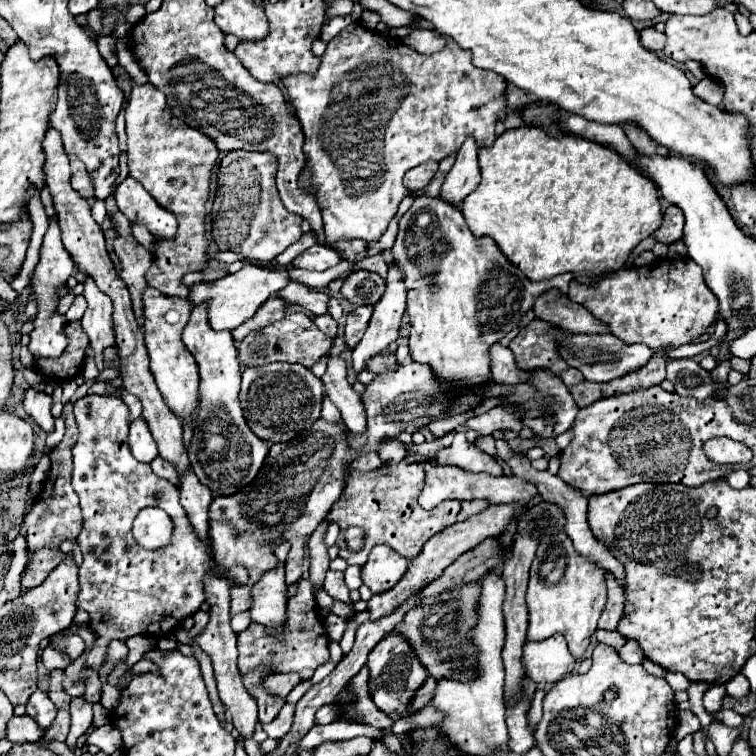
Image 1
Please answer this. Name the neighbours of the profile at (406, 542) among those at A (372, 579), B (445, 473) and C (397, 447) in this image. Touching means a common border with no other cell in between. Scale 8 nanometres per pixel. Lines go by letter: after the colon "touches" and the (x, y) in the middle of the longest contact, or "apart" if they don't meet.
A: touches (389, 547)
B: touches (424, 485)
C: touches (393, 462)

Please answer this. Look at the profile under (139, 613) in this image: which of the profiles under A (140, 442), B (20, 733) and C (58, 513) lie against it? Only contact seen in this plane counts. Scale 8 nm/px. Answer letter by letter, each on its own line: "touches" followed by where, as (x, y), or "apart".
A: touches (130, 449)
B: apart
C: touches (72, 469)

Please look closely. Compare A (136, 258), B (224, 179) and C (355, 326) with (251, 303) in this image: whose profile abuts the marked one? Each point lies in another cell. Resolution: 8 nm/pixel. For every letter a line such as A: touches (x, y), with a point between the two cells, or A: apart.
A: apart
B: touches (260, 262)
C: apart

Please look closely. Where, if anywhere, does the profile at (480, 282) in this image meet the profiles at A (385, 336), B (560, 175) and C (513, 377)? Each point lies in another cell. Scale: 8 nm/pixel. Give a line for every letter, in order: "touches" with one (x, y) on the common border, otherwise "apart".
A: touches (403, 283)
B: touches (497, 245)
C: touches (490, 359)

